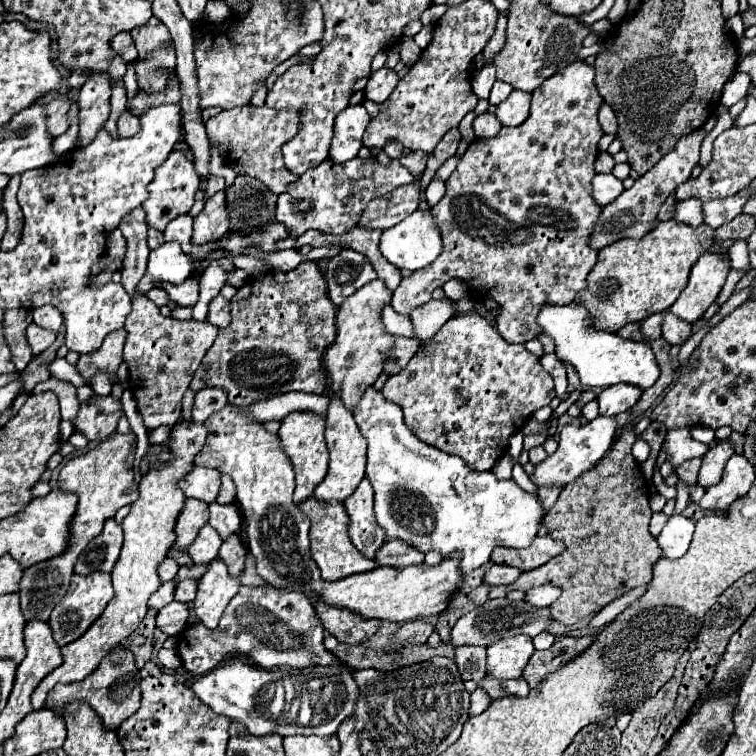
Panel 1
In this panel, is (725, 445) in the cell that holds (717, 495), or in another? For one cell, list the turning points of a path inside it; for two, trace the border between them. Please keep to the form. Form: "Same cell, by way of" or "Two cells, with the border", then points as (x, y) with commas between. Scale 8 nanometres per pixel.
Two cells, with the border (706, 488), (716, 485), (721, 480), (725, 463), (727, 463), (727, 461), (735, 453)

